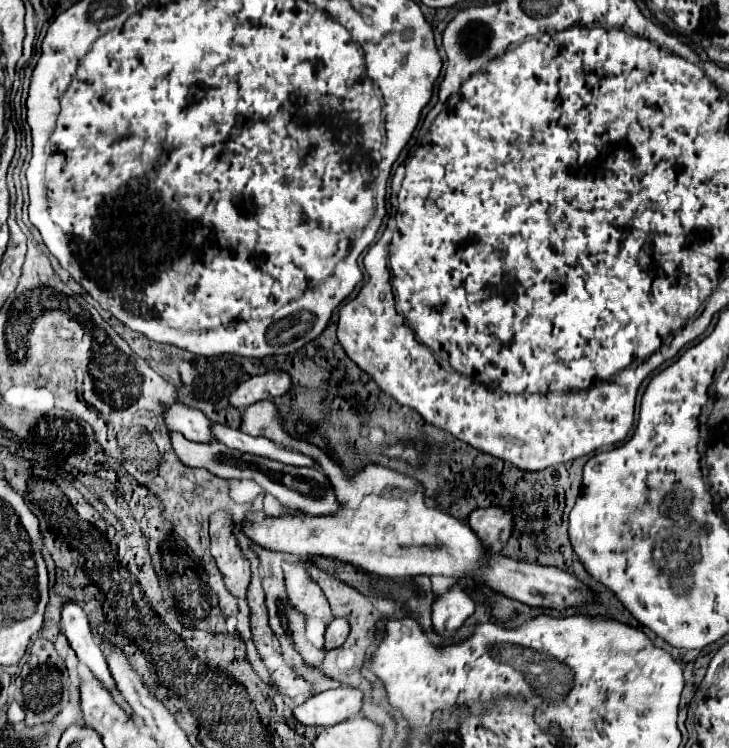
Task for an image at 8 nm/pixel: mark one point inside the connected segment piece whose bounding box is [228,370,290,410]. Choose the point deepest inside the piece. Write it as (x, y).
(274, 383)

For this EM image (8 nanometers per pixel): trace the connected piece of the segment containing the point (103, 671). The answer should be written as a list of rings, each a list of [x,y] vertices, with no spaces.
[[[68,602],[62,610],[62,620],[60,620],[60,630],[62,634],[68,638],[72,650],[76,652],[78,660],[100,680],[104,682],[104,688],[112,690],[114,696],[118,696],[116,686],[112,682],[112,674],[108,670],[106,658],[100,650],[98,640],[92,636],[90,624],[86,614],[82,612],[80,606],[76,606],[74,602]]]

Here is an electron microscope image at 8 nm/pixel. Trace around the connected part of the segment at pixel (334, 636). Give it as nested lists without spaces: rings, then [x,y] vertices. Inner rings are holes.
[[[334,618],[328,628],[326,628],[326,634],[324,634],[324,650],[332,650],[332,648],[338,648],[344,644],[344,640],[348,638],[348,620],[346,618]]]

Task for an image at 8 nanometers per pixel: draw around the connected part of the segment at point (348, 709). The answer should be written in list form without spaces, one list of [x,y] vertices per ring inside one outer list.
[[[354,688],[324,690],[294,708],[294,720],[304,726],[326,728],[360,714],[362,692]]]

